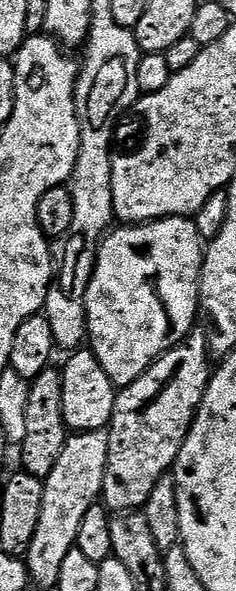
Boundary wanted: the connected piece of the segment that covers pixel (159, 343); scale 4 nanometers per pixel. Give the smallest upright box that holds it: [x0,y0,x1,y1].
[86,217,205,389]

